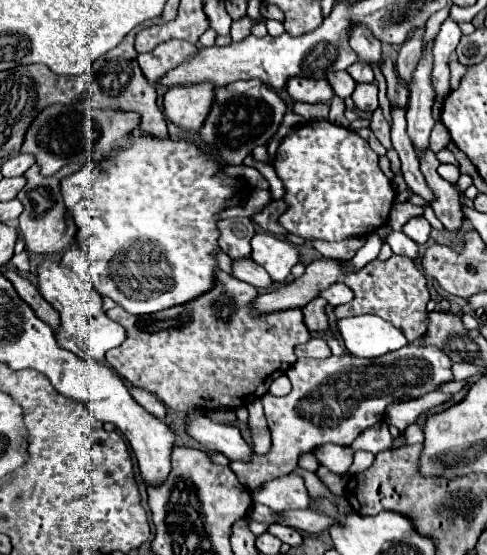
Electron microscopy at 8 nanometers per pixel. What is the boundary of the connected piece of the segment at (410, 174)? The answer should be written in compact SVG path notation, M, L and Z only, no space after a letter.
M392 108L392 118L394 118L394 124L392 124L392 144L394 144L394 150L398 152L400 156L400 162L402 162L402 174L404 174L404 180L408 184L408 188L416 194L420 194L426 202L432 202L434 200L434 194L430 192L430 188L426 186L426 180L418 168L418 154L406 134L406 118L404 118L404 110L402 108Z

